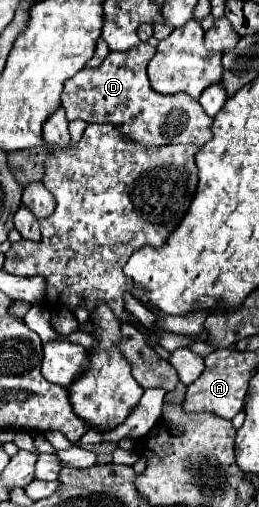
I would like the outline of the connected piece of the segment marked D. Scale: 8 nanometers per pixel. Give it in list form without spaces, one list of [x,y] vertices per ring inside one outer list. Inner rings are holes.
[[[139,43],[131,51],[111,51],[107,59],[95,69],[83,69],[73,79],[65,81],[61,105],[67,121],[81,119],[85,123],[113,123],[125,139],[141,143],[143,147],[161,147],[177,143],[193,143],[201,147],[211,139],[211,117],[203,111],[199,101],[189,95],[161,95],[151,89],[147,79],[147,63],[155,49],[149,43]]]

